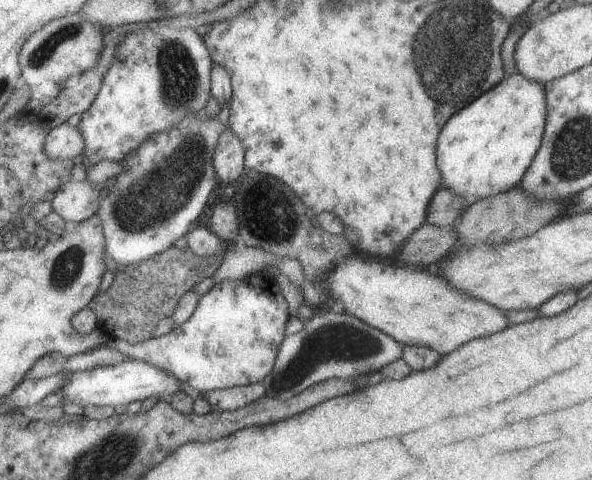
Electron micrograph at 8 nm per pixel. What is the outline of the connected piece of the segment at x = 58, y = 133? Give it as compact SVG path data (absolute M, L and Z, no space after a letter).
M62 124L51 129L45 140L45 154L53 160L74 160L85 152L85 136L79 127Z

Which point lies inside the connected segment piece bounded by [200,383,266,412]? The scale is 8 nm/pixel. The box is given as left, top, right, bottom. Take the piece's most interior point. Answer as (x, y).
(231, 399)

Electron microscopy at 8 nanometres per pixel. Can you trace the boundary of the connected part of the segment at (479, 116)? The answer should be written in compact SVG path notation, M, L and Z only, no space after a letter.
M519 73L503 77L499 84L491 86L452 114L437 134L435 164L441 176L440 186L469 204L517 187L539 150L545 116L542 85Z

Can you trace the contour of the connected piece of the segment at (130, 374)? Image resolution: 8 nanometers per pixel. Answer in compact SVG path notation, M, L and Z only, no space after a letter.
M125 360L117 366L104 366L91 368L91 370L79 370L67 378L63 388L65 404L74 403L80 406L91 405L108 405L122 409L123 406L137 402L137 400L147 400L147 398L158 399L158 401L169 400L181 390L181 381L175 374L163 370L158 366L139 360Z

